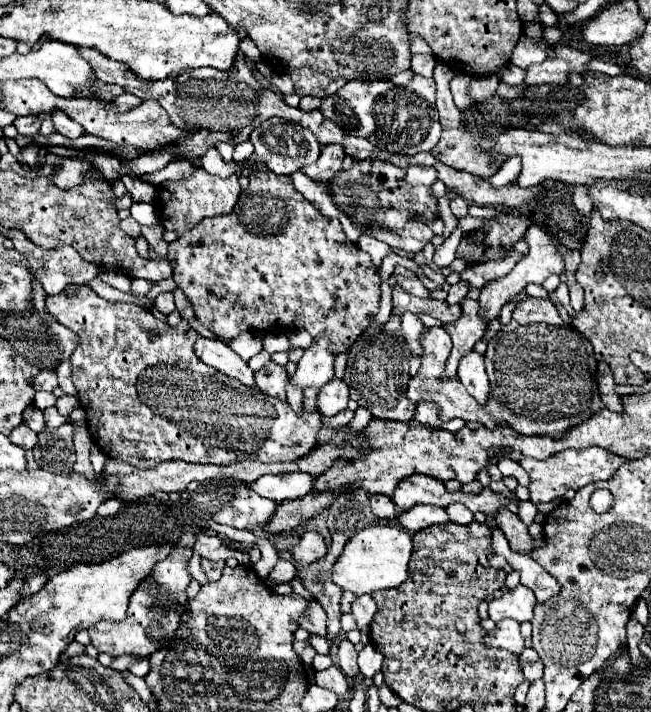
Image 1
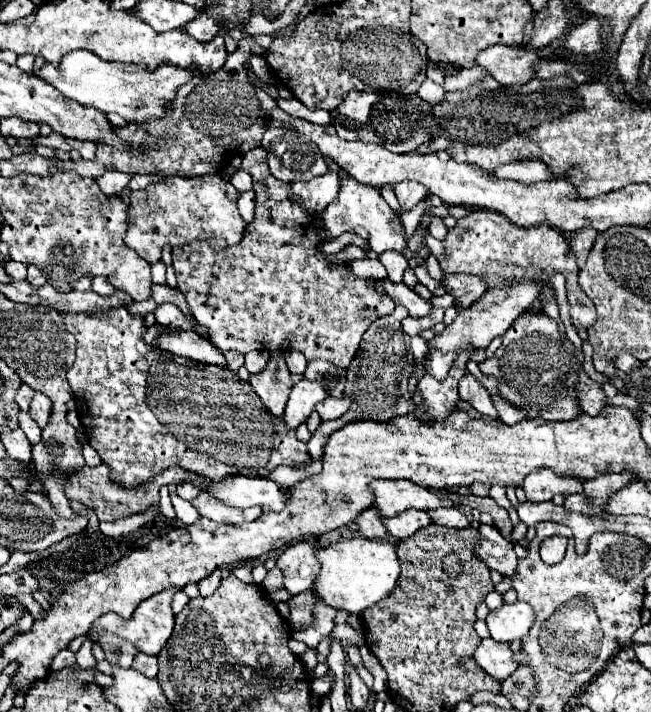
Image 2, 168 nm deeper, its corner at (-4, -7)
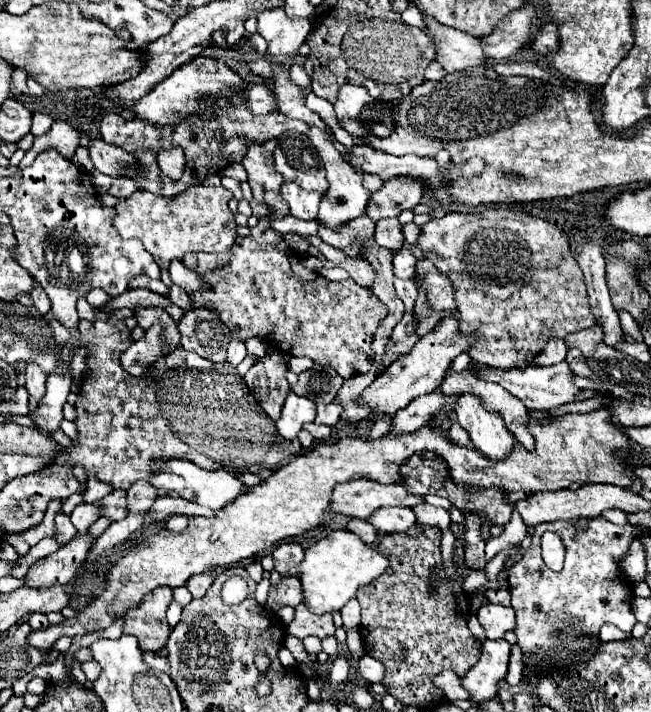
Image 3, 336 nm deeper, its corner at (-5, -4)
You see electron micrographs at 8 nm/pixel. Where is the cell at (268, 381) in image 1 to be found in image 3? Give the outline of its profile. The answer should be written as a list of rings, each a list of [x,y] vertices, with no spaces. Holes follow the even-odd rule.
[[[276,351],[276,353],[264,355],[244,375],[246,387],[250,389],[252,397],[272,421],[280,417],[284,399],[290,391],[290,385],[286,381],[286,369],[288,367],[282,361],[282,353]]]

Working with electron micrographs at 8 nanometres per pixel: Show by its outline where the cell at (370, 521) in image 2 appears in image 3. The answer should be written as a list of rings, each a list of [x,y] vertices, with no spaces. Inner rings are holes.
[[[350,519],[350,523],[346,525],[346,529],[352,531],[354,535],[358,535],[368,545],[376,543],[376,539],[378,539],[378,533],[374,531],[374,527],[370,527],[370,523],[362,521],[362,519]]]

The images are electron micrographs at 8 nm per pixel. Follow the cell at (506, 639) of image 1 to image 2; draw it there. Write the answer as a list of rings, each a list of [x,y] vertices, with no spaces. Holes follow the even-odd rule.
[[[485,638],[475,650],[475,662],[487,674],[497,680],[505,680],[517,670],[517,662],[513,660],[513,650],[507,642],[495,642],[493,638]]]

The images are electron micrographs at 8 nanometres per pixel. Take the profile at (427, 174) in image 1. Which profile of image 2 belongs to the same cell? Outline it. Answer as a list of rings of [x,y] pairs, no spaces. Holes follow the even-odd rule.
[[[399,182],[395,186],[395,194],[399,198],[401,208],[403,210],[409,210],[409,208],[417,206],[427,196],[427,190],[419,182]]]

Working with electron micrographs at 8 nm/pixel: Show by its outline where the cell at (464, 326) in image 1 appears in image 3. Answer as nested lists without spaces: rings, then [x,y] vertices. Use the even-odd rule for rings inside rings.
[[[438,391],[434,393],[428,393],[428,395],[422,395],[418,399],[414,399],[408,407],[400,409],[392,423],[390,423],[390,433],[392,435],[404,435],[404,433],[414,433],[418,431],[420,427],[424,427],[432,417],[434,413],[438,411],[450,411],[456,403],[456,397],[446,397]]]

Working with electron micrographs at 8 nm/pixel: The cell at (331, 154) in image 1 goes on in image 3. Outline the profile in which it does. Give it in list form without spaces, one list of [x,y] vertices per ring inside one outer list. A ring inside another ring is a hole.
[[[284,181],[280,187],[280,195],[288,203],[290,213],[296,219],[316,219],[318,203],[322,201],[322,195],[318,195],[316,191],[304,191],[300,185]]]

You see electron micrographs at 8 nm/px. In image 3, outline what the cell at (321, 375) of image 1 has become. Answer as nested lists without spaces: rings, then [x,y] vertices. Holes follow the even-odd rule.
[[[290,393],[282,407],[282,415],[276,421],[280,437],[284,441],[292,441],[300,433],[302,425],[314,421],[314,417],[316,417],[316,403],[312,399]]]

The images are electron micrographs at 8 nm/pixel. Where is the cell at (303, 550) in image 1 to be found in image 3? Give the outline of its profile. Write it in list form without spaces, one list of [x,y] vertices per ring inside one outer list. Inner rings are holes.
[[[286,543],[286,545],[278,545],[272,551],[272,557],[274,557],[274,569],[280,575],[298,577],[298,565],[302,563],[304,549],[298,543]]]

